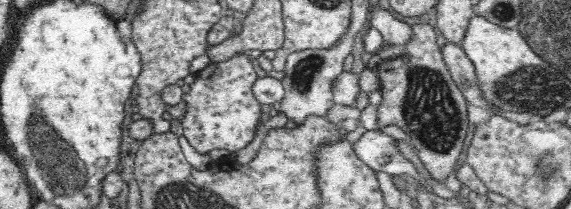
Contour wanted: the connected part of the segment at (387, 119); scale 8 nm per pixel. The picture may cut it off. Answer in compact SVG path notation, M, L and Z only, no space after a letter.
M431 19L411 24L411 38L403 44L405 53L377 63L381 100L375 105L375 110L376 124L382 128L401 128L409 136L410 143L427 170L434 178L444 182L463 154L469 116L467 99L442 59L440 45L437 43L438 35L437 27Z

